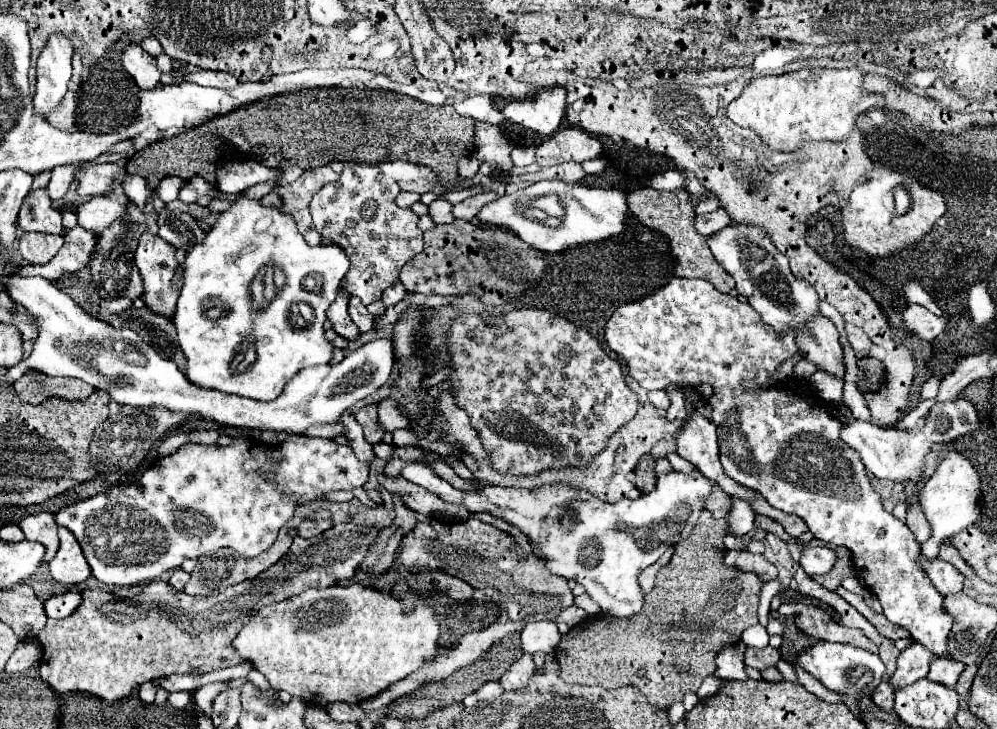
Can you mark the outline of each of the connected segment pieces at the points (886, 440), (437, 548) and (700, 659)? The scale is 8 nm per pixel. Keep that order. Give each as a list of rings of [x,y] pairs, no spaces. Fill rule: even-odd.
[[[963,397],[955,399],[955,401],[945,401],[945,403],[935,403],[931,409],[929,409],[929,415],[923,423],[923,427],[915,427],[915,429],[909,429],[909,431],[897,431],[897,429],[883,429],[883,427],[877,427],[873,423],[867,423],[867,421],[847,421],[843,425],[843,431],[841,431],[841,439],[853,447],[865,469],[879,477],[879,479],[891,479],[891,481],[899,481],[905,485],[905,481],[913,481],[917,483],[921,473],[923,473],[923,463],[925,463],[925,455],[929,453],[931,445],[937,443],[937,441],[953,441],[953,433],[971,433],[973,429],[977,429],[981,423],[979,419],[979,413],[977,409]]]
[[[475,517],[467,519],[467,523],[417,523],[415,531],[403,537],[401,553],[397,553],[395,563],[411,571],[427,567],[443,569],[499,601],[507,609],[511,621],[533,623],[541,619],[557,619],[563,609],[573,605],[573,593],[567,579],[545,571],[543,563],[531,551],[525,559],[519,559],[519,543],[515,537],[493,525],[481,523]]]
[[[703,511],[693,533],[679,545],[675,545],[675,551],[673,551],[673,557],[669,561],[669,565],[665,565],[659,573],[657,573],[657,583],[655,583],[655,589],[645,595],[645,605],[643,605],[643,611],[631,619],[615,619],[611,615],[591,615],[587,617],[585,621],[581,621],[579,625],[571,627],[569,633],[561,635],[561,641],[555,649],[555,659],[559,663],[559,677],[565,681],[565,683],[579,683],[579,685],[599,685],[599,687],[605,687],[605,689],[617,689],[617,687],[623,687],[623,685],[635,685],[639,687],[639,691],[643,695],[647,695],[649,703],[653,707],[671,707],[671,703],[675,701],[683,701],[685,693],[689,691],[697,691],[701,681],[707,677],[707,675],[713,675],[715,673],[715,657],[717,653],[723,649],[723,647],[729,647],[729,645],[735,645],[741,641],[741,633],[749,627],[749,625],[755,625],[757,623],[757,603],[759,603],[759,595],[761,590],[761,581],[755,573],[745,573],[737,567],[729,567],[723,563],[723,555],[725,555],[725,545],[723,545],[723,537],[729,533],[729,527],[725,523],[725,519],[717,521],[711,517],[709,511]],[[639,669],[645,669],[645,675],[639,677],[637,671]]]

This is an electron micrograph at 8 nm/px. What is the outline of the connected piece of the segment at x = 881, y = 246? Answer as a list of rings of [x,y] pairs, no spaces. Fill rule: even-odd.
[[[875,163],[875,167],[857,181],[855,189],[849,195],[849,203],[843,209],[845,243],[863,249],[867,255],[891,255],[897,249],[905,249],[917,243],[925,233],[931,231],[931,227],[943,213],[945,201],[937,191],[923,187],[921,183],[899,171],[891,171],[885,165]],[[897,185],[903,185],[911,197],[911,207],[901,217],[893,211],[893,189]]]

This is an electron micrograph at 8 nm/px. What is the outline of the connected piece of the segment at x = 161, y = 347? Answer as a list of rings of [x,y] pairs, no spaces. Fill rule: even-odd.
[[[127,307],[125,311],[117,315],[101,315],[101,313],[89,313],[95,315],[97,319],[109,323],[115,329],[135,329],[135,333],[151,347],[155,347],[157,353],[161,353],[165,359],[173,359],[177,367],[183,371],[183,351],[179,351],[177,335],[175,335],[175,325],[171,323],[169,317],[161,315],[151,315],[147,307],[135,309]]]

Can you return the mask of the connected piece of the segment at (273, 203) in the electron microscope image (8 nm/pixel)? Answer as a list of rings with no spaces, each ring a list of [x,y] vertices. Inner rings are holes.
[[[329,165],[313,167],[313,169],[307,169],[297,181],[287,185],[277,185],[269,195],[261,199],[261,203],[267,207],[279,207],[281,211],[293,215],[303,239],[309,245],[319,245],[321,237],[313,227],[309,201],[321,187],[325,187],[327,183],[333,183],[335,179],[339,179],[339,173],[335,173]]]

